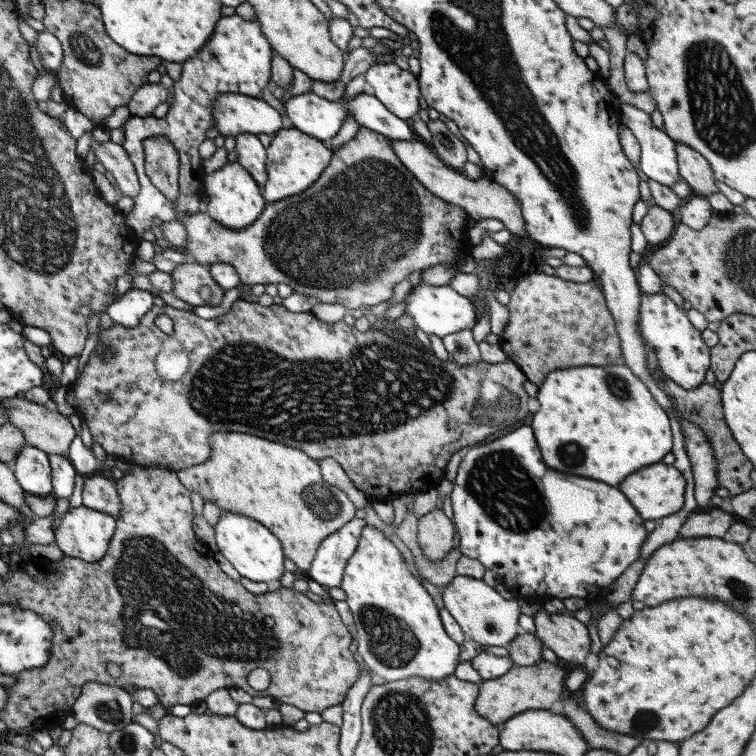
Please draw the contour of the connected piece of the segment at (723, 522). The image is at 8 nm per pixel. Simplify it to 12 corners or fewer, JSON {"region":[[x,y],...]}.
{"region":[[729,508],[695,512],[679,538],[723,538],[739,520]]}

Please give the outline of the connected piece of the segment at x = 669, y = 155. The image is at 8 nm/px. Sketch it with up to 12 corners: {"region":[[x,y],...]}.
{"region":[[621,102],[641,146],[639,168],[661,186],[681,180],[675,142],[651,116]]}

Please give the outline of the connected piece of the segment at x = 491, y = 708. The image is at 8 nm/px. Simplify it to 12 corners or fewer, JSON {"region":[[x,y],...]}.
{"region":[[557,664],[513,666],[479,682],[475,712],[491,726],[549,710],[565,690]]}

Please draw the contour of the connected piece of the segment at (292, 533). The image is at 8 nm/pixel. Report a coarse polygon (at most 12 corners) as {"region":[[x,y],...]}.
{"region":[[211,434],[187,490],[263,524],[303,572],[357,508],[303,450]]}

